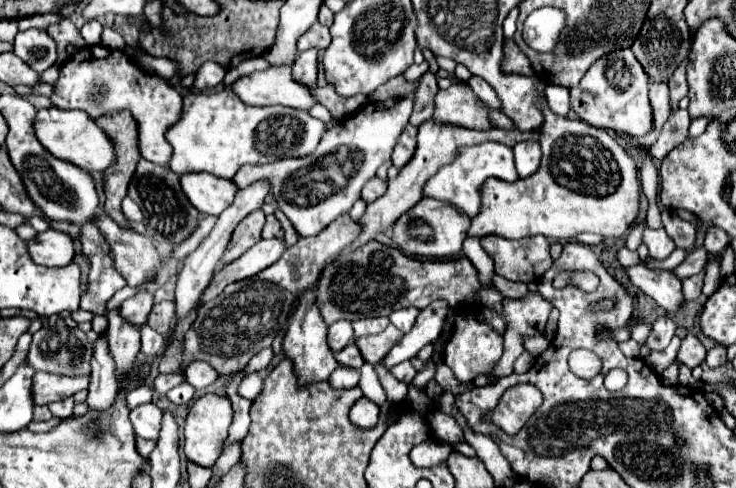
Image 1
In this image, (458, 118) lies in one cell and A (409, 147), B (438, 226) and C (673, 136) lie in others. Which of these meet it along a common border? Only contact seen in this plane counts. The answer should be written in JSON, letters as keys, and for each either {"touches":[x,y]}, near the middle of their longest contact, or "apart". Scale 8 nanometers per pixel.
{"A":"apart","B":"apart","C":"apart"}

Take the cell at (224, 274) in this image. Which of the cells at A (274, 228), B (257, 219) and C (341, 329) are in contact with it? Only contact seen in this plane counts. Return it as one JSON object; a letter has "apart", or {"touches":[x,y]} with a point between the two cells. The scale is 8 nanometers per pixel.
{"A":{"touches":[272,238]},"B":{"touches":[241,254]},"C":"apart"}

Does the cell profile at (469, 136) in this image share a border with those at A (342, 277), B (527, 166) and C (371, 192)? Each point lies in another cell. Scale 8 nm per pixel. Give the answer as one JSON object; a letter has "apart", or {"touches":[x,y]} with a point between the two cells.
{"A":{"touches":[360,247]},"B":{"touches":[526,139]},"C":{"touches":[380,195]}}

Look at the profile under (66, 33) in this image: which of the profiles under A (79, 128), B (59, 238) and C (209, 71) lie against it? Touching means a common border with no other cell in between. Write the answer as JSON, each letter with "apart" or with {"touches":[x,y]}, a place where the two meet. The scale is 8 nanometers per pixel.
{"A":"apart","B":"apart","C":"apart"}

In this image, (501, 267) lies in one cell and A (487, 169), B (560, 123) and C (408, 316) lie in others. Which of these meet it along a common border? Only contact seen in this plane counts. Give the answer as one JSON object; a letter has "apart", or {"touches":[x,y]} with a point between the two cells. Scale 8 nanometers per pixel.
{"A":"apart","B":{"touches":[519,238]},"C":"apart"}

